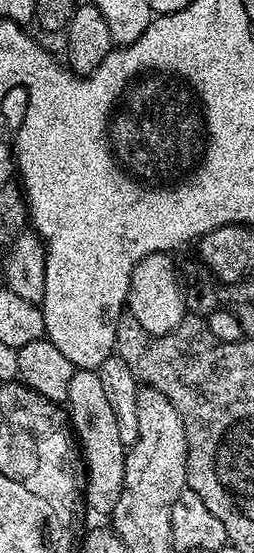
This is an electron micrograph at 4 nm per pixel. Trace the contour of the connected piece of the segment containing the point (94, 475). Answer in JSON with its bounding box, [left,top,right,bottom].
[65,370,127,516]

